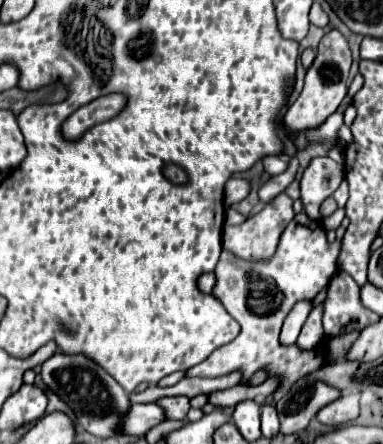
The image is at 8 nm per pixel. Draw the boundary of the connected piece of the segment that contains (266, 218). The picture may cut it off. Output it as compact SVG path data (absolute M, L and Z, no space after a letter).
M282 192L280 196L272 198L258 214L254 216L248 216L242 224L238 226L224 226L224 232L222 232L222 244L226 250L230 250L232 254L244 258L244 260L268 260L276 246L278 246L278 240L280 240L280 234L284 232L284 228L288 226L288 222L294 218L294 212L292 212L292 198Z

